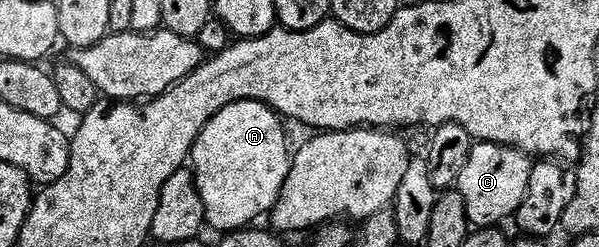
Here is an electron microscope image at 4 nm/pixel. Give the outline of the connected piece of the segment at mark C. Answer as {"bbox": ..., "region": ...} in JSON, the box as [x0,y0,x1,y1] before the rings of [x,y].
{"bbox":[456,141,531,226],"region":[[[491,141],[477,142],[456,186],[457,192],[464,195],[471,226],[498,225],[506,220],[509,222],[525,201],[531,168],[531,154],[521,149],[511,145],[497,145]]]}

